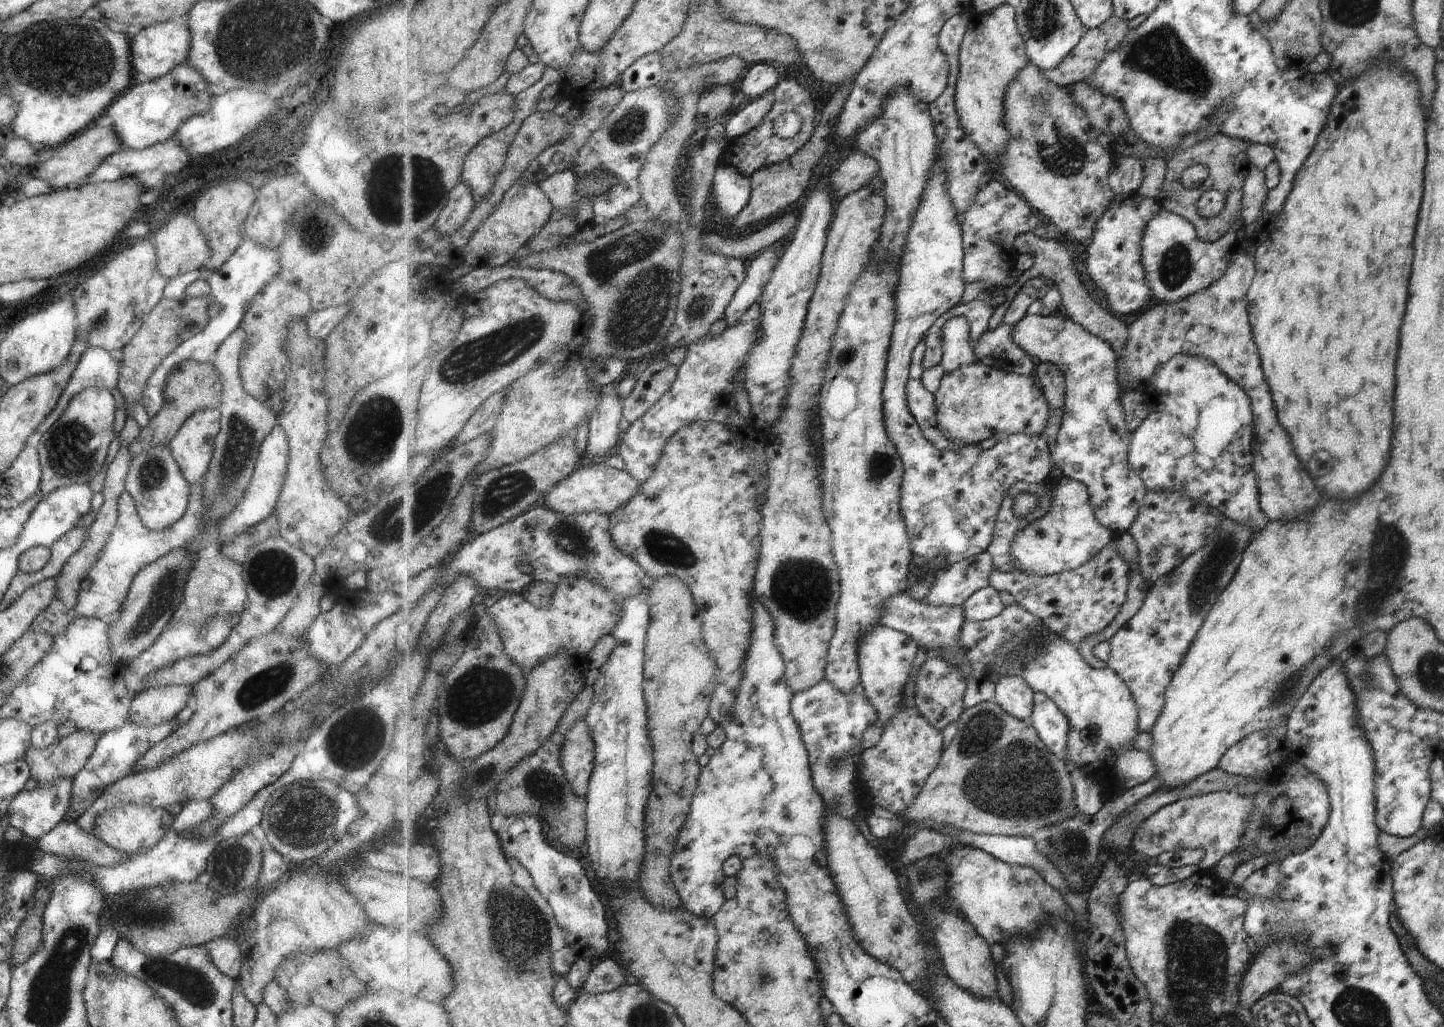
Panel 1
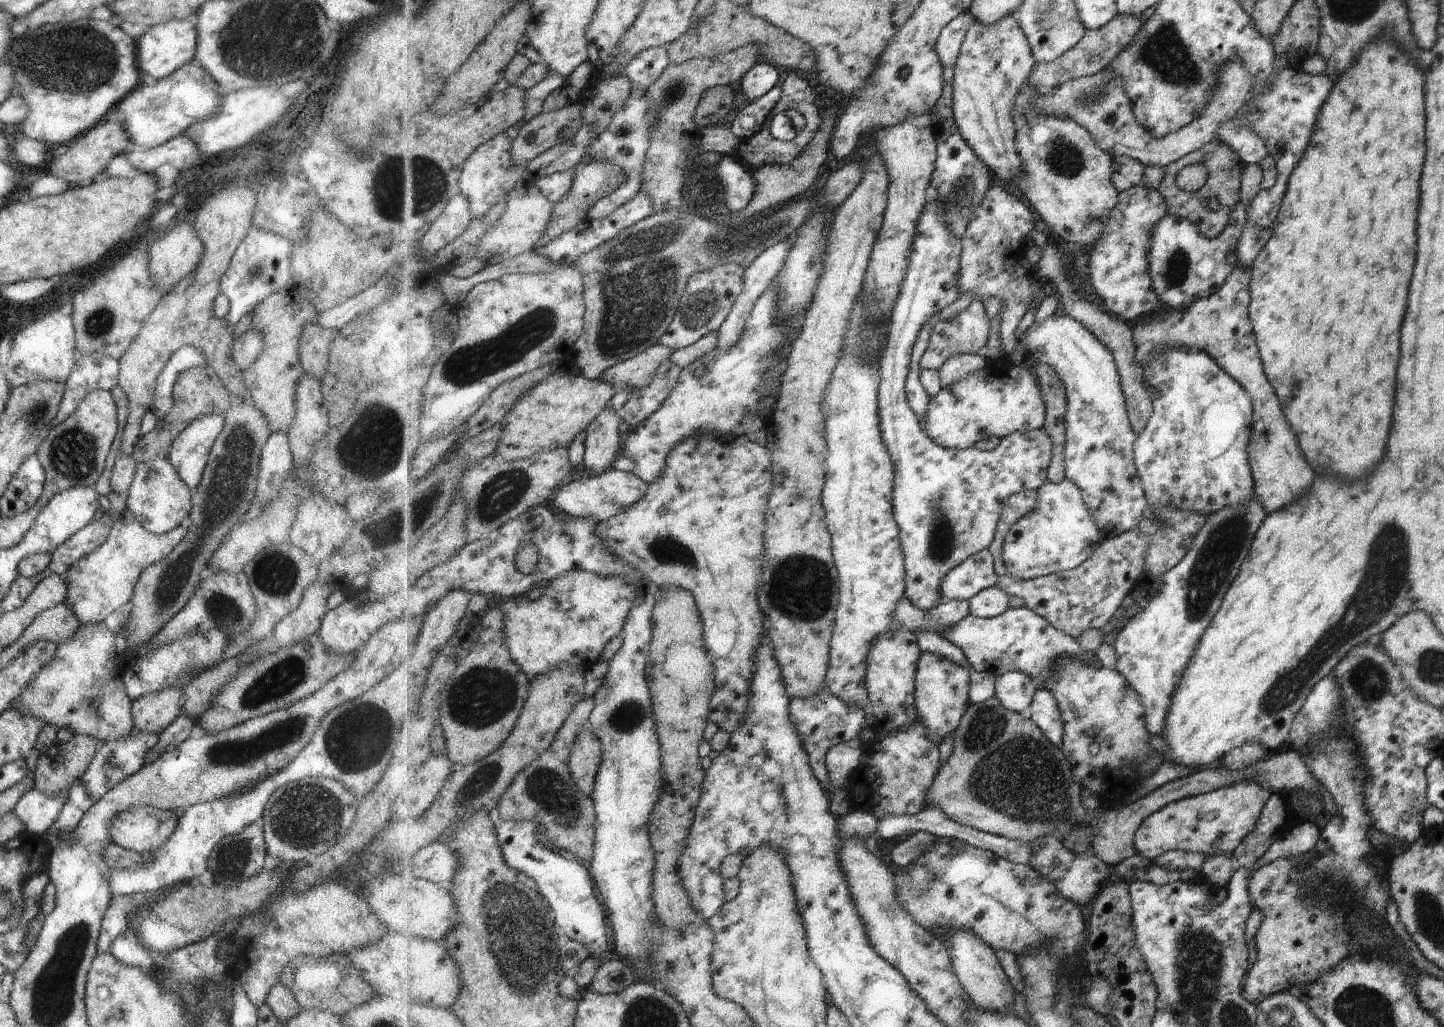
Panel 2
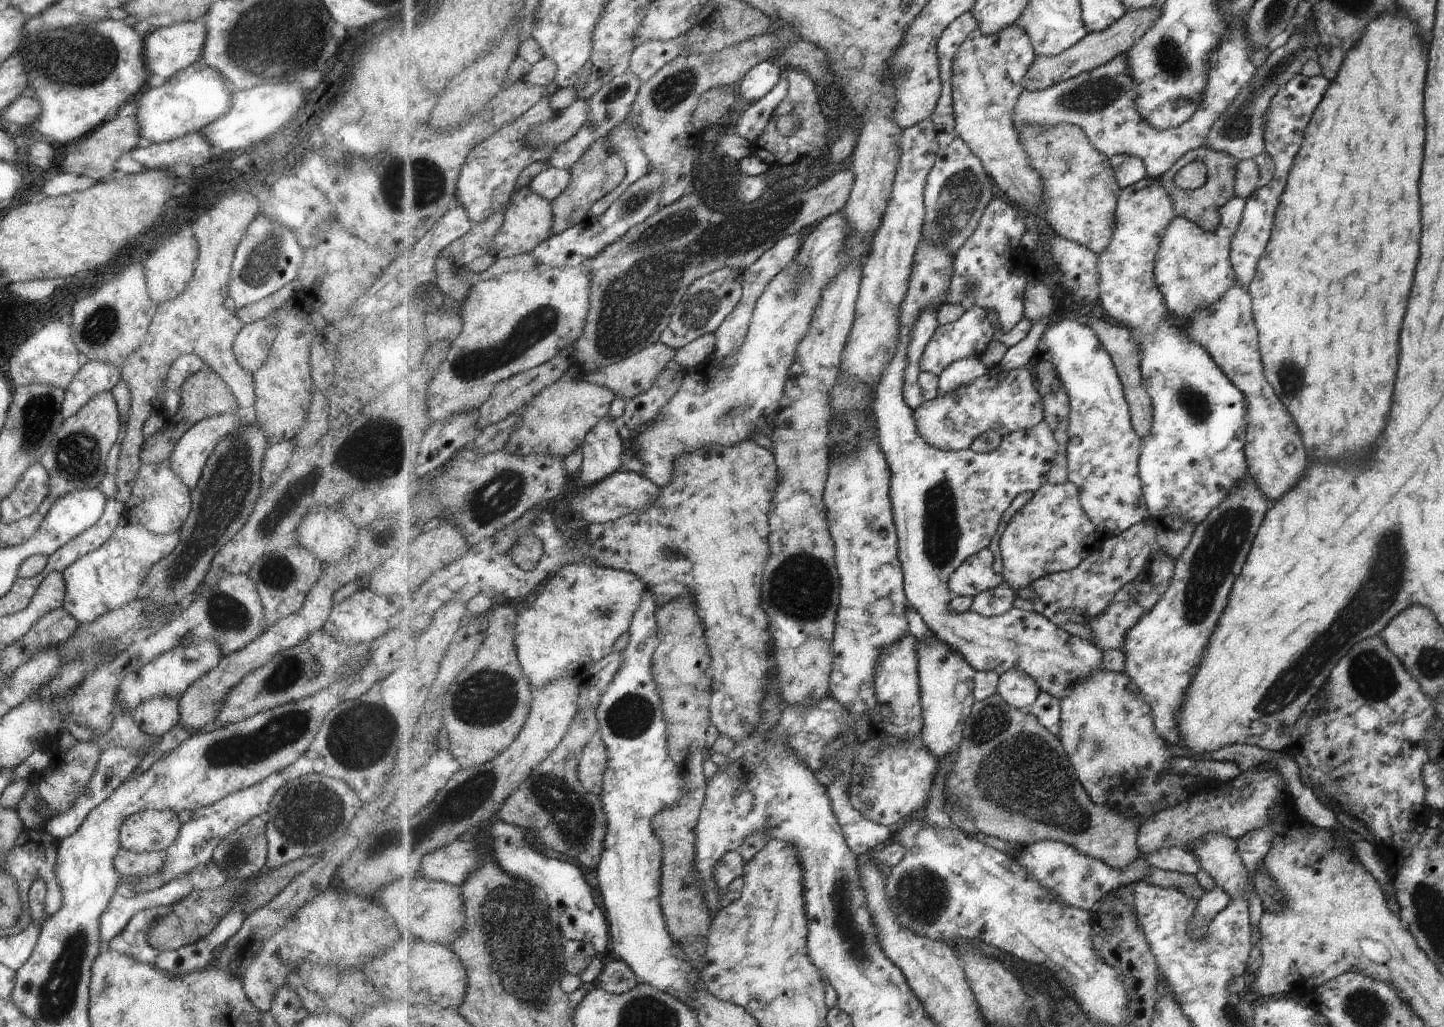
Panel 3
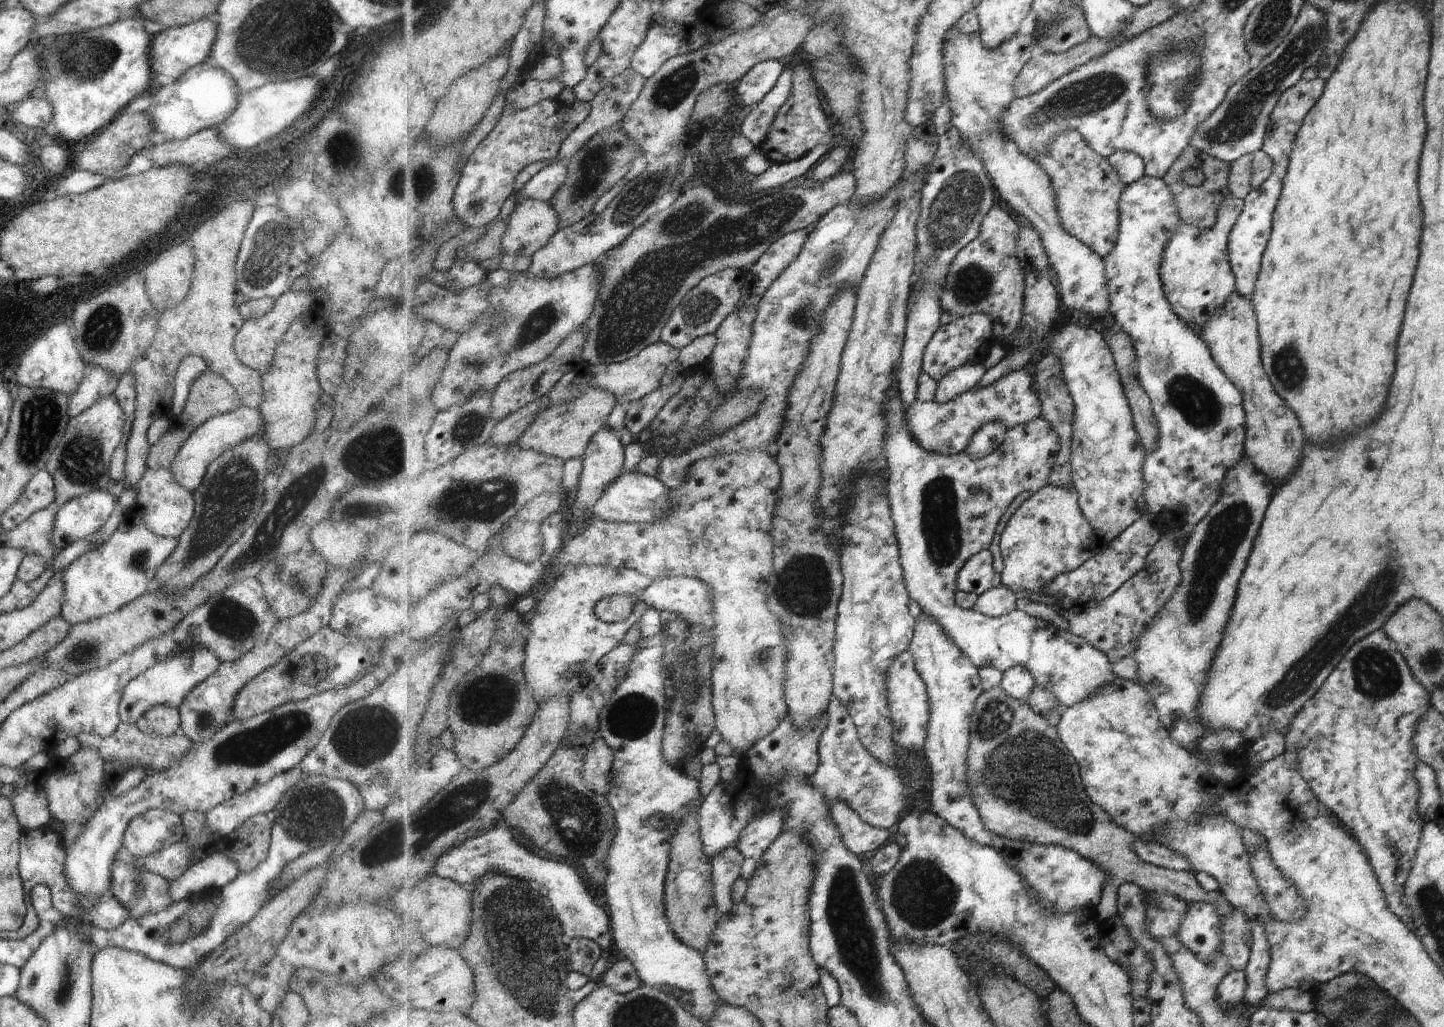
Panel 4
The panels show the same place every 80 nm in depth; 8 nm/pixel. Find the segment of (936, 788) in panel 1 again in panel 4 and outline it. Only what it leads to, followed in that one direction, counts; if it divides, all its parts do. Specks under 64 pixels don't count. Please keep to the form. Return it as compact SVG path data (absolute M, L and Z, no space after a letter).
M999 686L983 692L976 703L972 717L972 733L968 757L968 786L972 793L972 802L976 805L980 818L991 833L1013 840L1026 840L1038 845L1062 846L1079 856L1094 862L1108 873L1104 884L1101 902L1096 906L1094 917L1101 924L1119 914L1118 891L1125 883L1135 883L1145 892L1161 895L1172 894L1188 903L1211 903L1220 917L1227 916L1232 907L1217 891L1205 892L1197 884L1193 872L1174 871L1158 867L1140 859L1135 852L1135 836L1129 829L1119 826L1112 816L1097 805L1086 792L1080 765L1063 744L1056 726L1050 725L1043 715L1035 713L1027 703L1015 700L1005 694Z

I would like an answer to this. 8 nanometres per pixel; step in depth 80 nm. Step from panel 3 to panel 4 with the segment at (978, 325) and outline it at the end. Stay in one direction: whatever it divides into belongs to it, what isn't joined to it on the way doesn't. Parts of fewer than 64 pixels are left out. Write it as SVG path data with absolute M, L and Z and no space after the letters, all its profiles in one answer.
M976 313L953 319L949 324L941 326L940 331L933 336L932 343L925 348L924 372L940 382L949 372L963 364L982 364L989 355L996 334L991 316L987 314Z

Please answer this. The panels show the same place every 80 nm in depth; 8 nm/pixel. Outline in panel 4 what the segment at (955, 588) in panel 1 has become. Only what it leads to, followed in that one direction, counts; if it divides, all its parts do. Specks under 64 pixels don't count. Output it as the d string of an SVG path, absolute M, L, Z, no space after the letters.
M986 549L965 564L960 576L957 576L957 590L971 594L985 594L1003 585L1002 574L994 570L994 557Z

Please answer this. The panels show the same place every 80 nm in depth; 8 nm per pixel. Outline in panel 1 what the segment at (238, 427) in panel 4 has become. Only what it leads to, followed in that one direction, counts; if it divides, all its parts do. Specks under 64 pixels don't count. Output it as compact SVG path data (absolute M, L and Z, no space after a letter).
M218 409L195 411L181 423L175 436L168 442L168 449L177 463L182 477L193 485L205 474L208 467L213 439L220 429Z

